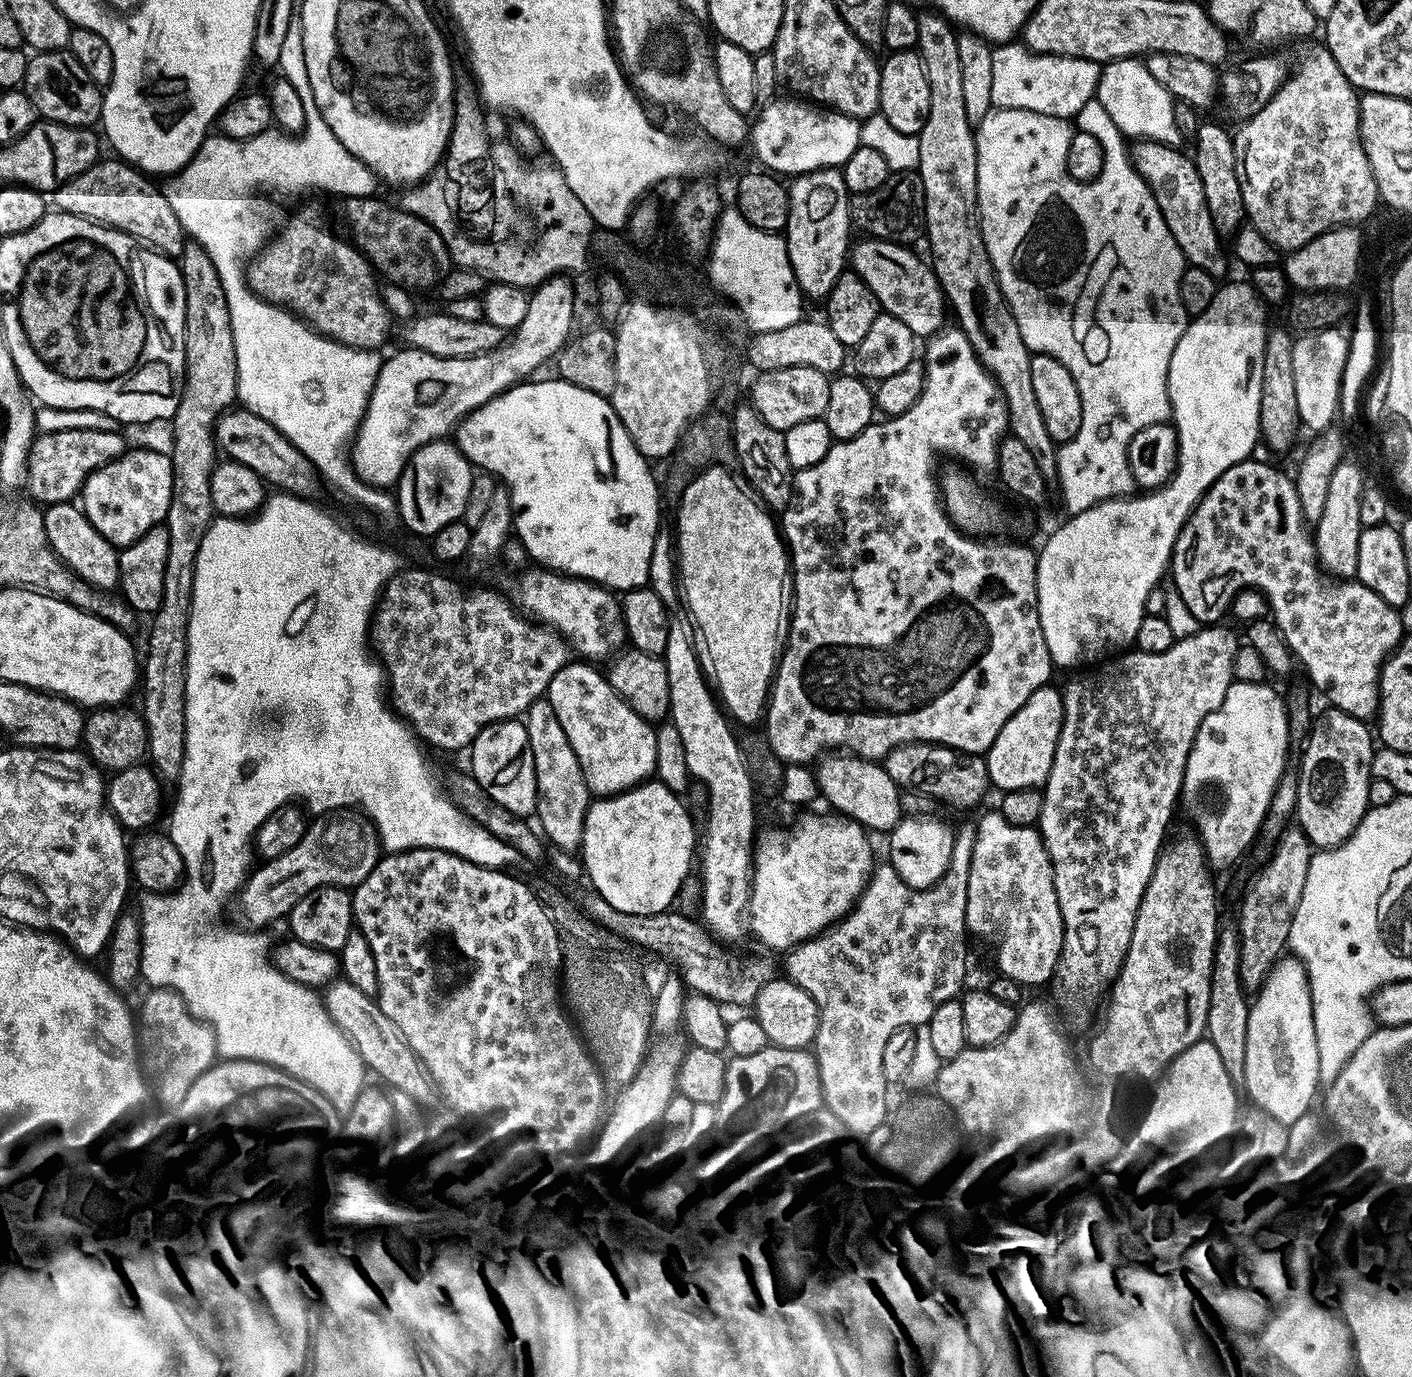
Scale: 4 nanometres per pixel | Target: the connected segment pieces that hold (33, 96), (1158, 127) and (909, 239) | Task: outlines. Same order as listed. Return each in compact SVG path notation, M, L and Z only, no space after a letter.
M36 52L28 56L26 78L22 91L30 98L36 108L37 117L53 124L65 124L75 128L92 128L100 124L100 115L104 105L104 94L101 85L86 74L71 52Z
M1128 57L1109 61L1100 71L1095 99L1117 128L1131 138L1158 141L1172 147L1181 145L1183 138L1174 123L1175 100L1164 86L1154 81L1141 59Z
M893 171L886 178L886 182L878 186L878 190L853 195L848 201L848 209L852 215L853 225L877 240L889 240L891 244L912 246L919 236L921 239L925 235L926 190L922 186L919 171Z

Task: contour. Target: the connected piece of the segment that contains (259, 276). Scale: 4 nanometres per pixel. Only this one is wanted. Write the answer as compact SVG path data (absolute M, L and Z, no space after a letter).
M312 204L298 209L285 222L284 229L279 232L280 229L247 265L249 288L263 300L296 313L305 324L311 324L316 331L321 332L323 336L328 336L331 340L337 340L355 348L383 349L383 344L387 342L388 335L392 332L394 317L388 311L381 285L379 283L376 285L377 273L363 252L356 249L351 239L343 235L335 236L328 229L327 218Z

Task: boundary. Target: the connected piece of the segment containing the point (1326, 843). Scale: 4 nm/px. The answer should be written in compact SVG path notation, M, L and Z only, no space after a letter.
M1328 706L1325 712L1315 717L1312 721L1311 729L1306 737L1306 743L1303 745L1304 757L1298 763L1298 802L1294 813L1295 823L1303 832L1308 843L1313 849L1323 850L1325 848L1336 848L1362 822L1362 818L1367 814L1370 807L1368 803L1367 791L1372 784L1372 758L1374 747L1374 732L1372 732L1365 721L1354 718L1342 710Z

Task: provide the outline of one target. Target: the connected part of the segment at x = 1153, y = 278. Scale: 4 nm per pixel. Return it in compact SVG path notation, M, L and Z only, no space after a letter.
M993 108L991 112L986 114L986 118L982 118L982 122L975 125L976 133L976 157L978 158L978 206L980 207L980 229L982 230L982 238L984 245L988 251L988 257L992 263L992 269L996 271L996 277L1000 283L1000 289L1004 295L1004 301L1008 304L1008 308L1014 314L1014 318L1018 322L1018 330L1022 333L1022 342L1026 342L1028 351L1033 354L1043 354L1050 358L1058 358L1058 362L1062 362L1062 366L1066 366L1066 370L1070 370L1070 378L1074 378L1074 382L1078 386L1078 394L1082 398L1082 426L1078 426L1078 434L1074 434L1074 438L1070 438L1070 442L1059 445L1056 453L1056 475L1058 477L1058 485L1064 491L1064 504L1069 508L1069 513L1085 512L1090 510L1095 504L1101 504L1104 500L1114 500L1118 496L1133 495L1136 483L1130 474L1130 466L1128 465L1128 447L1130 446L1130 438L1134 438L1134 434L1138 434L1138 430L1142 430L1151 424L1163 424L1171 417L1172 407L1168 401L1168 371L1170 370L1170 354L1174 354L1174 346L1178 346L1178 338L1182 338L1182 334L1188 328L1190 319L1188 311L1182 306L1180 301L1180 283L1182 282L1182 274L1186 267L1186 261L1182 250L1178 250L1178 242L1174 242L1174 234L1170 234L1170 226L1166 226L1166 222L1162 218L1162 210L1158 206L1158 202L1154 198L1154 194L1150 190L1150 186L1145 182L1136 168L1130 162L1124 164L1105 163L1099 180L1089 180L1081 182L1076 180L1068 172L1066 166L1066 154L1068 153L1068 141L1072 139L1074 131L1073 125L1070 126L1068 120L1063 120L1057 116L1050 114L1034 114L1034 110L1010 110L1009 108Z

